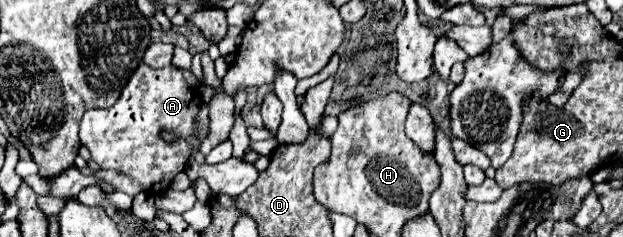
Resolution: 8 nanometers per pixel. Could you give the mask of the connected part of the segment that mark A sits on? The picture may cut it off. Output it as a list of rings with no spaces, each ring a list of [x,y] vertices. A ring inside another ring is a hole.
[[[139,64],[139,68],[133,72],[129,84],[123,88],[119,100],[111,108],[87,110],[83,114],[79,136],[81,136],[83,146],[89,148],[91,158],[97,162],[99,168],[117,170],[117,172],[137,180],[145,192],[161,194],[169,188],[171,180],[185,168],[185,164],[189,160],[187,136],[193,132],[193,120],[199,110],[199,104],[201,104],[201,98],[199,98],[197,90],[191,90],[185,84],[181,72],[175,66],[165,66],[165,68],[155,70],[145,64]],[[163,130],[171,132],[175,136],[175,140],[173,142],[163,140],[163,136],[161,136]]]

